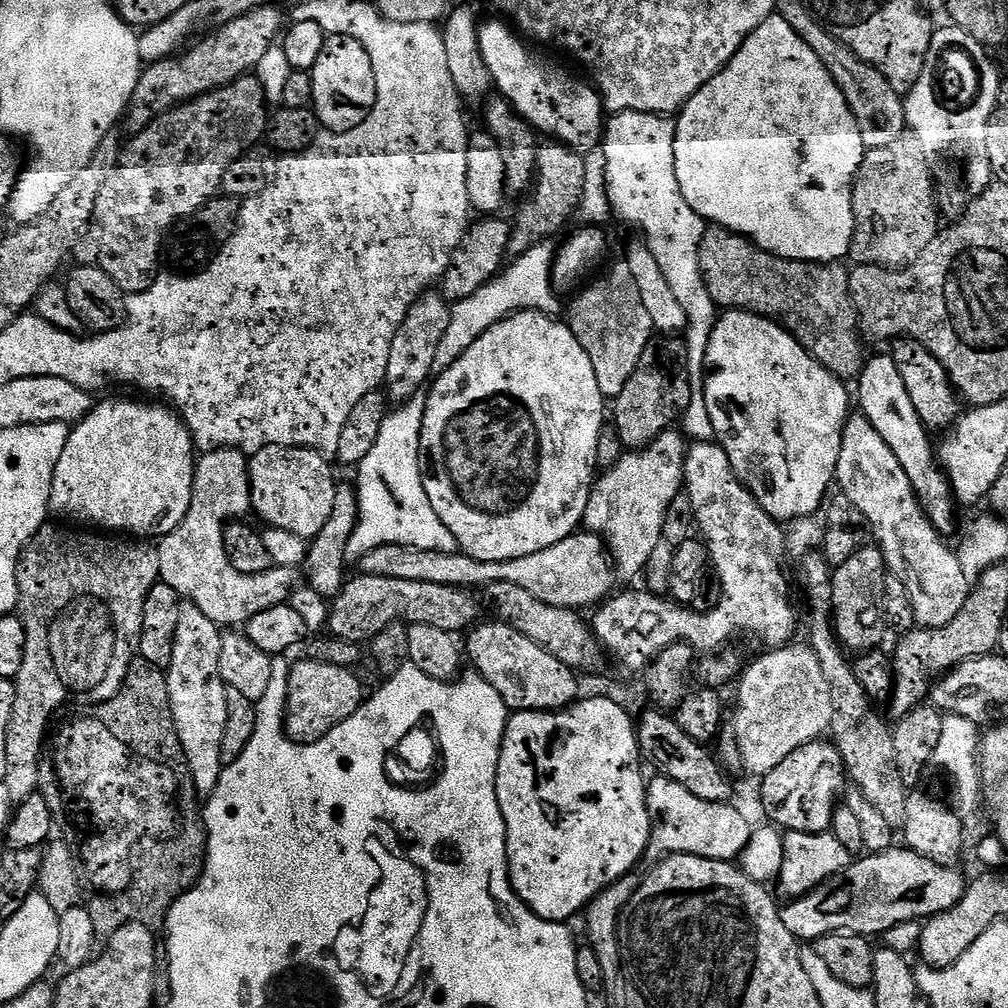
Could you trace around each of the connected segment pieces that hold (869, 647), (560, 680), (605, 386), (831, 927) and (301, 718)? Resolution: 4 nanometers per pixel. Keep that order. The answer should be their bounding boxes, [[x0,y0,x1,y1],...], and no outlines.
[[832,546,889,653],[466,622,581,712],[566,262,654,398],[780,846,966,942],[282,658,366,746]]

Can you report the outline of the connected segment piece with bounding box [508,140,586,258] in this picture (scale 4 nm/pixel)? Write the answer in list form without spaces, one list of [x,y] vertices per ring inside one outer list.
[[[547,141],[537,149],[536,178],[533,181],[532,193],[527,195],[528,201],[516,212],[510,246],[509,257],[515,258],[530,250],[543,240],[552,240],[568,224],[568,219],[580,211],[580,202],[586,188],[586,166],[584,156],[577,150],[569,148],[559,141]]]

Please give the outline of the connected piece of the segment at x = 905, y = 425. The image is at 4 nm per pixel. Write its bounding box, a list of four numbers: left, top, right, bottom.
[854,354,958,538]

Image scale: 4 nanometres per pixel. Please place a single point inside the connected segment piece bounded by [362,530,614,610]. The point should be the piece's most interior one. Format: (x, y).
(575, 573)

